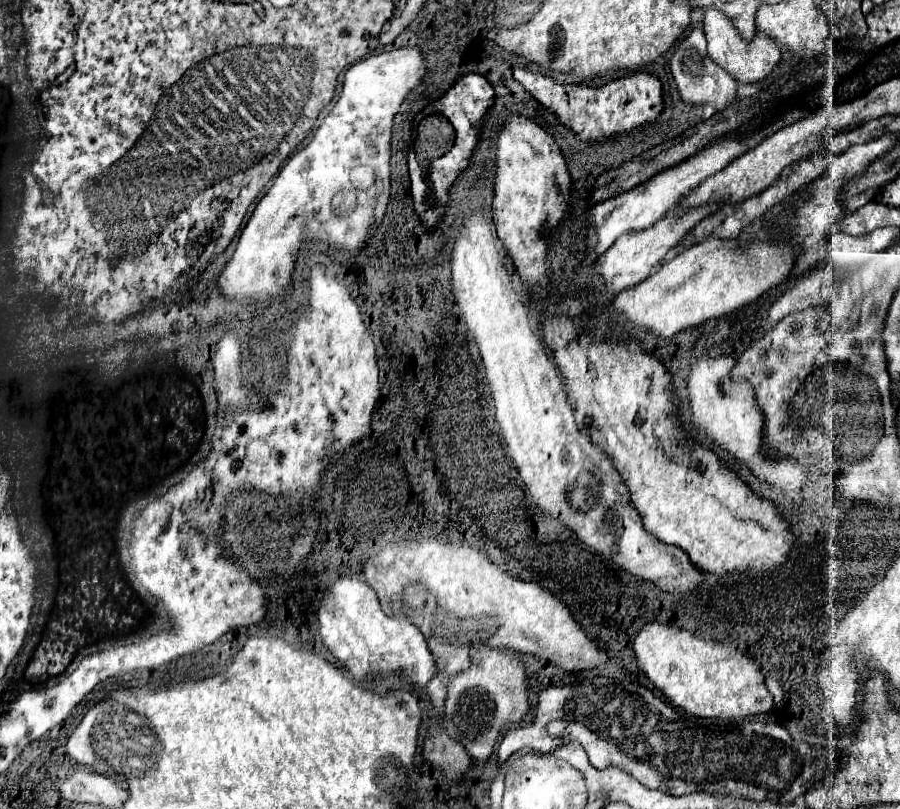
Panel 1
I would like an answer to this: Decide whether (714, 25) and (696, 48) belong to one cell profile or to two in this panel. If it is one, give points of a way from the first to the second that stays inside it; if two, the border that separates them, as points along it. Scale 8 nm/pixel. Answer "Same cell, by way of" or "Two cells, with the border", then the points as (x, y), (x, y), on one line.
Two cells, with the border (701, 24), (706, 35), (709, 57), (739, 83)

